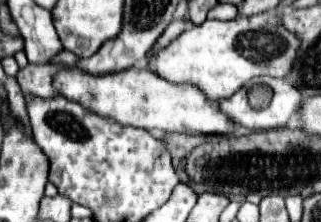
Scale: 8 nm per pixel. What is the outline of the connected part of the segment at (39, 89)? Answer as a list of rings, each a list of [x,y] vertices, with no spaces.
[[[29,63],[27,67],[19,69],[19,73],[17,73],[17,81],[21,85],[21,91],[23,93],[41,95],[41,97],[55,97],[57,91],[51,85],[51,77],[63,67],[65,65],[37,65],[37,63]]]

